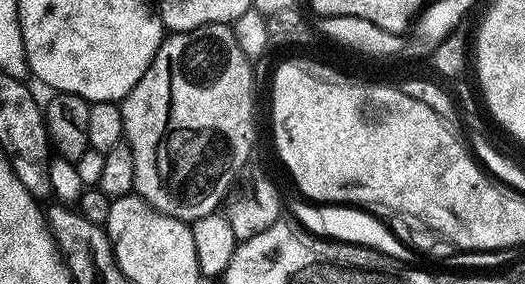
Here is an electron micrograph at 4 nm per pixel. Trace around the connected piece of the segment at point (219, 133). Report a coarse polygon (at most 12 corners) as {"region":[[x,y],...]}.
{"region":[[228,23],[162,39],[120,100],[133,191],[192,224],[253,151]]}

